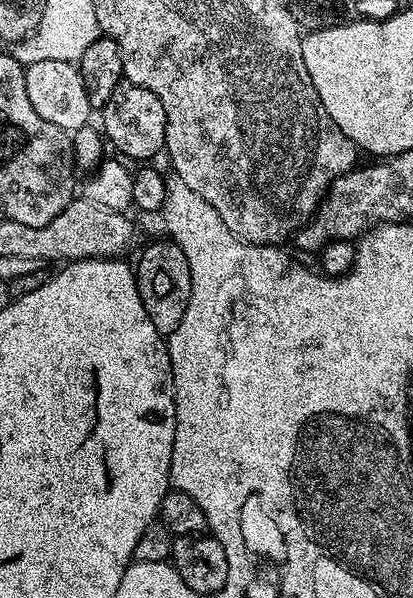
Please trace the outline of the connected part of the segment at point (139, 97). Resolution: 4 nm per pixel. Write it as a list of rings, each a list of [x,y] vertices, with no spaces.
[[[129,80],[120,81],[117,87],[113,87],[113,95],[109,95],[109,103],[105,103],[101,110],[103,125],[101,133],[104,138],[119,153],[124,153],[127,157],[132,157],[139,163],[147,163],[150,157],[155,157],[158,153],[164,152],[167,140],[165,139],[165,107],[153,91],[145,87],[137,87],[137,83]]]

